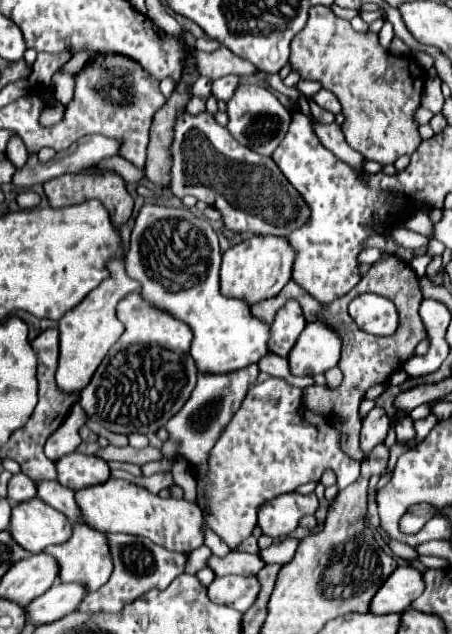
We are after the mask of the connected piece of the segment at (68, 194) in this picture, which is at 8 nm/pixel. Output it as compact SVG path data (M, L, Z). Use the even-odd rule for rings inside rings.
M89 167L89 169L79 171L79 173L67 173L63 177L53 177L51 181L43 183L43 189L45 189L45 195L49 199L49 205L55 209L67 207L67 205L77 205L77 203L87 201L87 199L99 199L107 207L107 211L111 213L111 221L115 227L121 227L131 217L131 211L133 211L133 197L127 193L125 181L109 169Z

